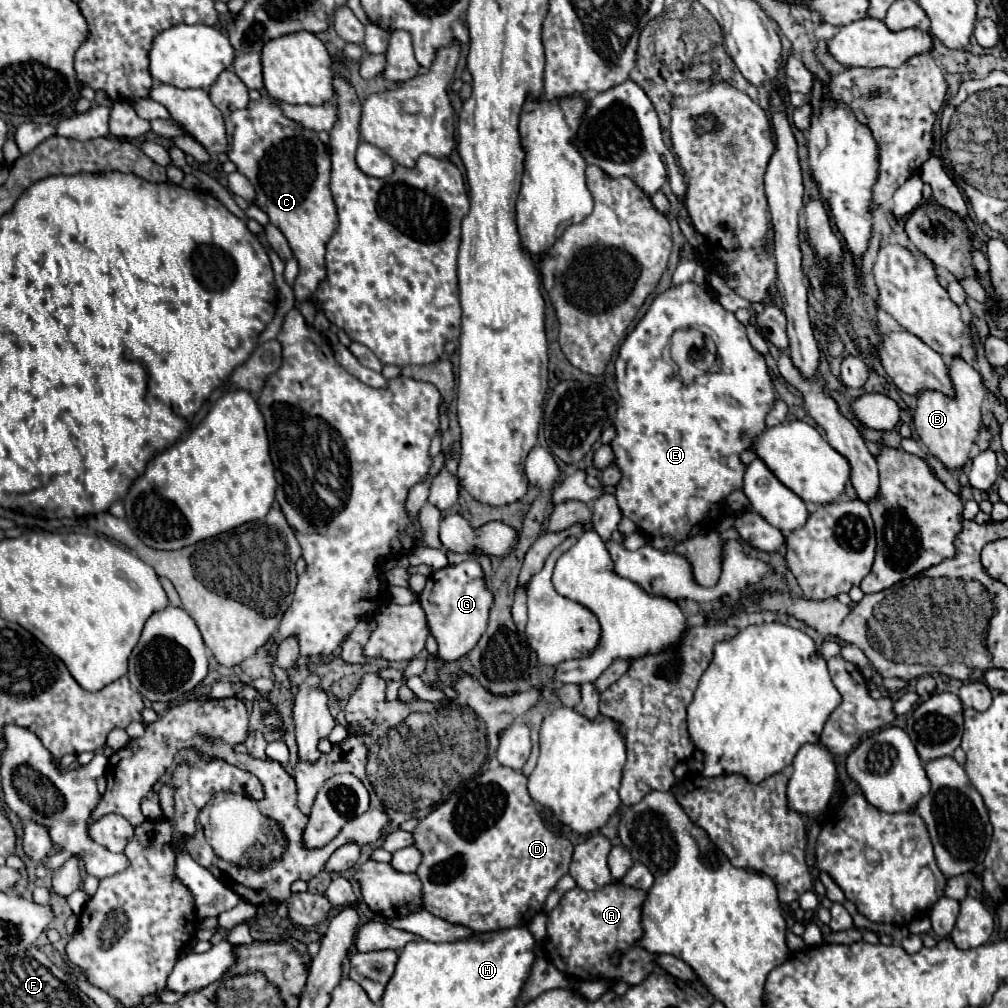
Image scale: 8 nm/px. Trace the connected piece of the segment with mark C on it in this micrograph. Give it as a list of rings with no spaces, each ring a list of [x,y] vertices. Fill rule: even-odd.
[[[262,96],[260,100],[250,100],[248,108],[232,112],[226,118],[226,130],[228,130],[230,146],[232,146],[232,150],[228,150],[228,158],[236,164],[238,172],[242,172],[254,186],[254,190],[256,190],[254,206],[258,206],[262,212],[266,212],[270,222],[286,236],[286,240],[294,252],[294,258],[298,260],[300,272],[298,272],[298,278],[292,288],[294,288],[296,300],[304,302],[304,300],[312,298],[318,284],[326,278],[326,264],[324,264],[326,242],[330,240],[330,236],[334,234],[334,230],[338,226],[336,206],[334,206],[334,200],[332,200],[332,194],[328,188],[328,184],[330,184],[328,146],[322,144],[320,138],[316,138],[314,130],[306,130],[304,126],[286,118],[280,104],[268,96]],[[284,140],[286,140],[286,150],[270,150],[270,148],[282,144]]]

